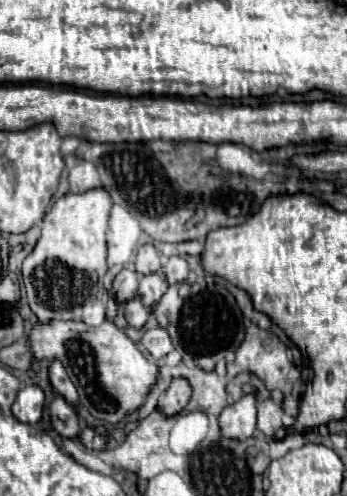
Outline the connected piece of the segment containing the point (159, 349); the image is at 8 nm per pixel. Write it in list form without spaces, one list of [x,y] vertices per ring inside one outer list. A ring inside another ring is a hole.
[[[162,327],[148,329],[142,337],[142,345],[154,359],[162,359],[164,355],[168,355],[174,349],[170,343],[170,337],[166,335],[166,331],[162,331]]]

